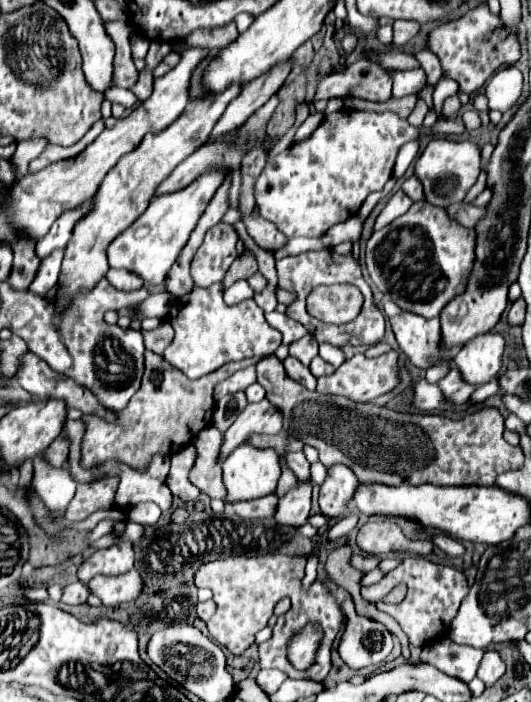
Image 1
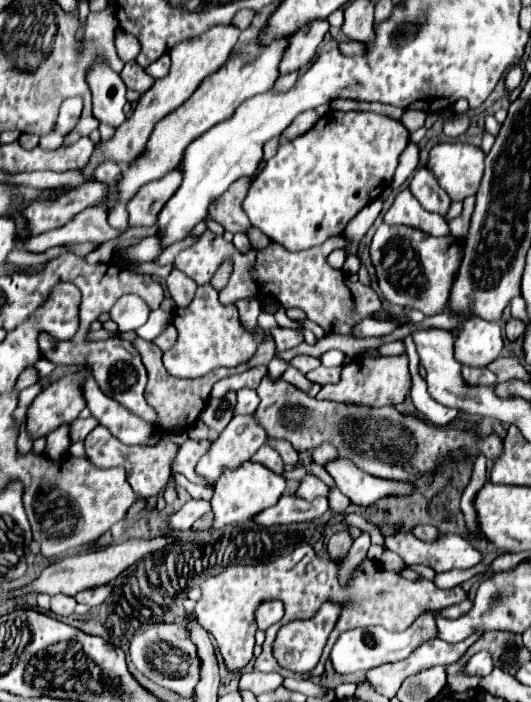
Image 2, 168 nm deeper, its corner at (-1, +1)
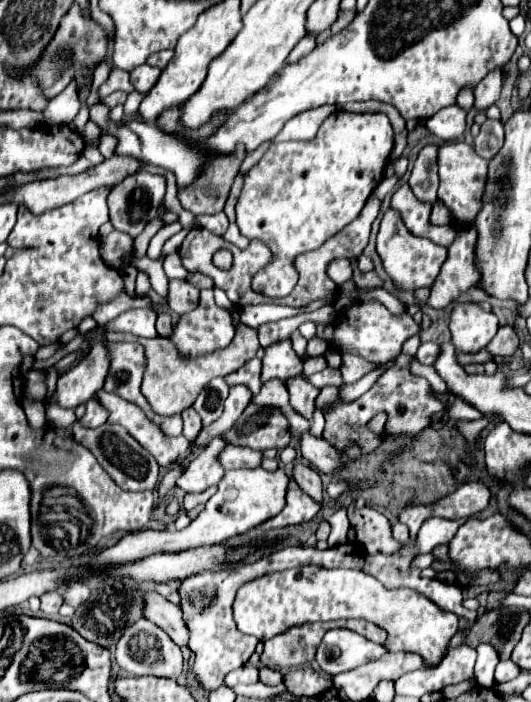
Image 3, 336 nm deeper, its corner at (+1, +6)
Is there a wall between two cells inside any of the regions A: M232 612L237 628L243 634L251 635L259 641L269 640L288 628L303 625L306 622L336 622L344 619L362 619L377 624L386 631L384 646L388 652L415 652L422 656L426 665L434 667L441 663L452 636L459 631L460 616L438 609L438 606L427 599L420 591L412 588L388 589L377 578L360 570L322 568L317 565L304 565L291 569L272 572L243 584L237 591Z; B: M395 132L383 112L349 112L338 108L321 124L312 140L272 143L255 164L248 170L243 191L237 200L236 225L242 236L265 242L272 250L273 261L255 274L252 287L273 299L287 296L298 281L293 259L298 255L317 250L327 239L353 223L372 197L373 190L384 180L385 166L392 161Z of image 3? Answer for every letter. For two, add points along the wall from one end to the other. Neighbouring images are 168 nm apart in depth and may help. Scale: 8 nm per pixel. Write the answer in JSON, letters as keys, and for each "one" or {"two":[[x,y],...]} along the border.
{"A":"one","B":"one"}

